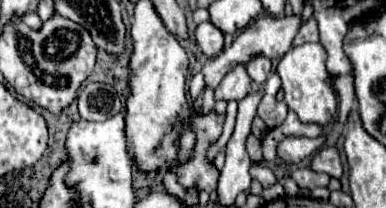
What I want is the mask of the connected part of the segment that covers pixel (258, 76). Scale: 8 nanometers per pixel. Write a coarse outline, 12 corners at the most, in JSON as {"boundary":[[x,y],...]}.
{"boundary":[[257,54],[247,62],[247,72],[255,84],[267,80],[271,60]]}

